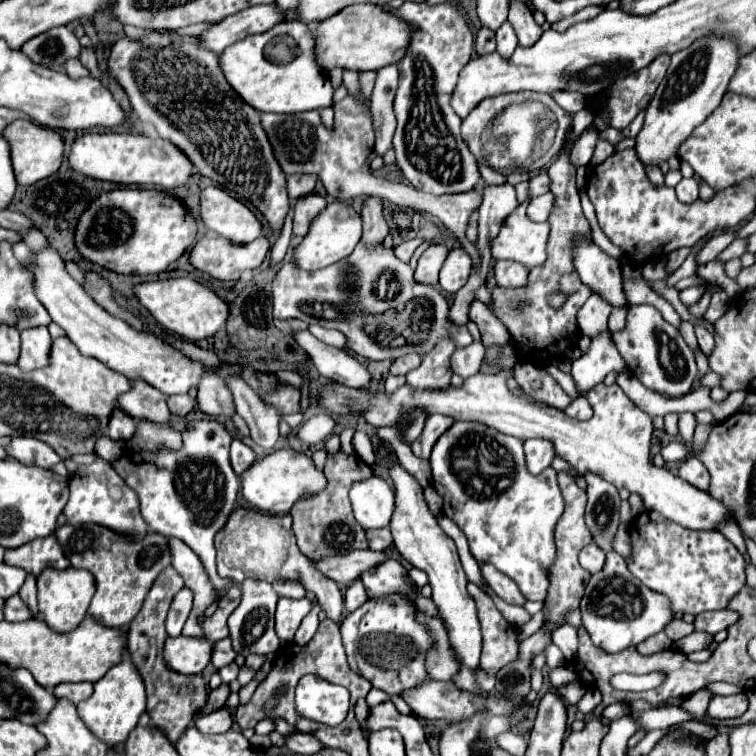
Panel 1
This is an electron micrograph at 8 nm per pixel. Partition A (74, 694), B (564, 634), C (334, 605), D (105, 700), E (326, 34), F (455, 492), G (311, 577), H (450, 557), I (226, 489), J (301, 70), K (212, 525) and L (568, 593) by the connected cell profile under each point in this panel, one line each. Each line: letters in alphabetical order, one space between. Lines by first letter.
A
B
C G
D
E
F
H
I K
J
L

